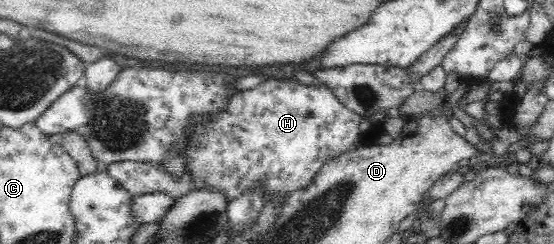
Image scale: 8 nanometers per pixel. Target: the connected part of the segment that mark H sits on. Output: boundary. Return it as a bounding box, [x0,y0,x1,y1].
[107,81,362,203]

